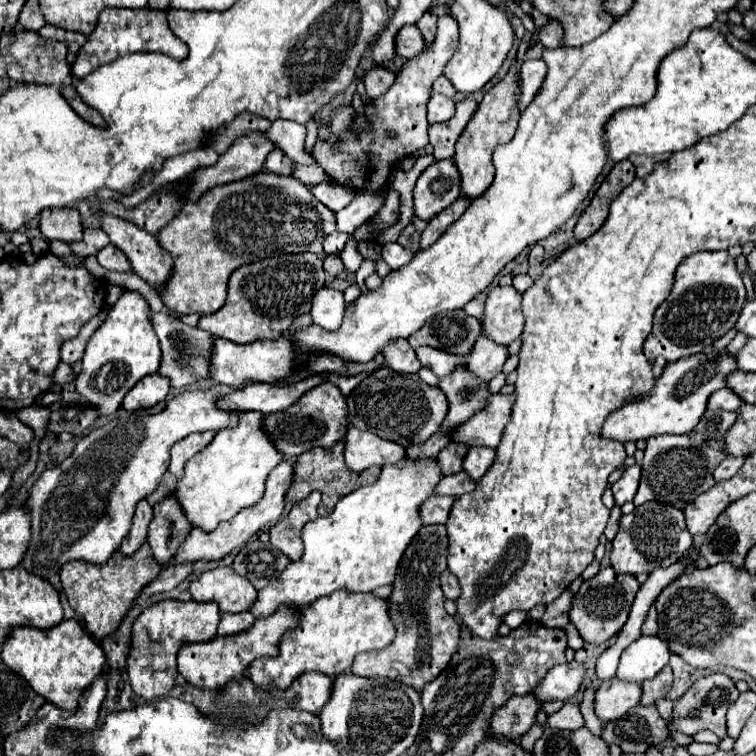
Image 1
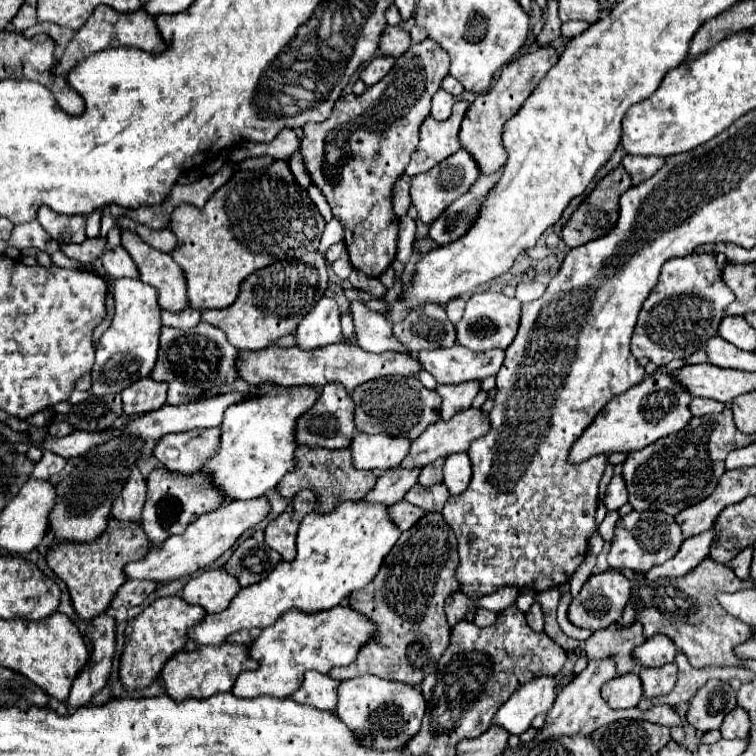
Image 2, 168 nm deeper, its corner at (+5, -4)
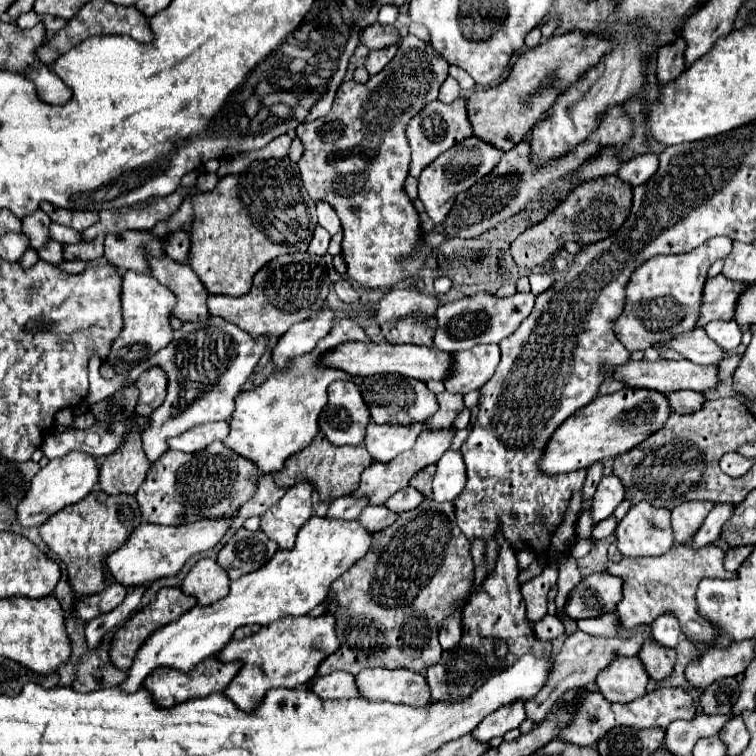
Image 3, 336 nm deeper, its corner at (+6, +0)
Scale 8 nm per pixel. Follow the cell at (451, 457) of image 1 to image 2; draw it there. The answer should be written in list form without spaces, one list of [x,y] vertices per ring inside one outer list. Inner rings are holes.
[[[437,459],[435,463],[425,465],[425,467],[421,469],[421,473],[419,473],[417,483],[423,485],[423,487],[431,487],[431,485],[441,483],[441,481],[443,481],[443,463],[445,463],[445,459]]]

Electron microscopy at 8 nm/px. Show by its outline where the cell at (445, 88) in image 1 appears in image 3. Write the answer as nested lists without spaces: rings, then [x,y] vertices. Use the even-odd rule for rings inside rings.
[[[450,67],[450,71],[448,71],[456,81],[458,81],[458,85],[462,87],[462,89],[472,89],[476,83],[474,83],[474,79],[470,77],[470,75],[466,75],[462,69],[458,69],[458,67]]]

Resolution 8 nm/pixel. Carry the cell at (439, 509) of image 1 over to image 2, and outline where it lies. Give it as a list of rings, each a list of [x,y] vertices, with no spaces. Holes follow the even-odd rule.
[[[405,499],[399,501],[399,503],[395,503],[395,505],[391,505],[387,511],[389,511],[391,521],[393,521],[401,531],[413,527],[413,525],[423,517],[423,513],[425,513],[423,509],[419,509],[419,507],[415,507],[415,505],[407,503]]]

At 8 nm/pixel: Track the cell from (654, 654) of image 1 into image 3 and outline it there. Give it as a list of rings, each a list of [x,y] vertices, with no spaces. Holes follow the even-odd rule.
[[[660,615],[652,625],[650,625],[650,637],[666,649],[674,649],[680,639],[680,625],[672,615]]]

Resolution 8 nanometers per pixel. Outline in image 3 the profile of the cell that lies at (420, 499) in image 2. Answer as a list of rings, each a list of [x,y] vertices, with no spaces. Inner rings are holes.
[[[404,487],[402,491],[396,491],[388,501],[386,501],[386,507],[390,507],[392,511],[398,511],[398,513],[404,513],[404,511],[410,511],[414,507],[418,507],[420,503],[424,501],[424,497],[414,489],[414,487]]]

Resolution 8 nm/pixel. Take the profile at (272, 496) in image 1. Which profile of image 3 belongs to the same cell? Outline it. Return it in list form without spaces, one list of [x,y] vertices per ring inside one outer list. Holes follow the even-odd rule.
[[[234,517],[200,519],[200,521],[178,525],[178,527],[164,527],[164,525],[144,523],[144,525],[140,525],[138,529],[132,531],[130,539],[126,541],[124,547],[120,547],[120,551],[114,551],[108,557],[110,573],[124,587],[144,585],[144,583],[152,583],[156,579],[174,577],[192,555],[214,549],[224,539],[224,535],[228,533],[232,521],[234,521]]]

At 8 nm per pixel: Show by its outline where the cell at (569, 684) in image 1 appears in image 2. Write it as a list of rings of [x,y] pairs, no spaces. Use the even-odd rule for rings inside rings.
[[[537,677],[517,689],[495,713],[493,725],[505,727],[511,735],[521,735],[529,729],[533,717],[549,713],[557,697],[553,677]]]

